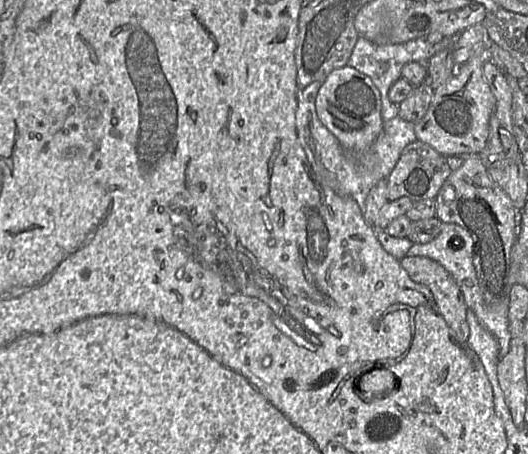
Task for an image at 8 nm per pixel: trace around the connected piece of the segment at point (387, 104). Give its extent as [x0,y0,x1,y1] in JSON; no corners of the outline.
[347,35,458,122]

